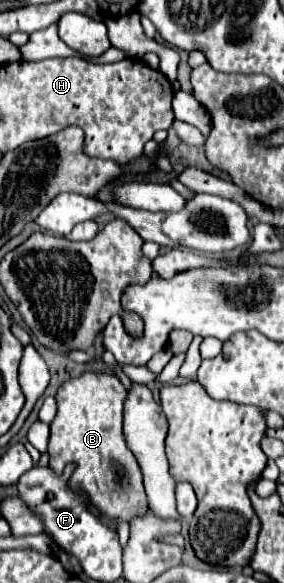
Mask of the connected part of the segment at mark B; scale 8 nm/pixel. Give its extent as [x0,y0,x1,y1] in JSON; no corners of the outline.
[50,371,146,521]

